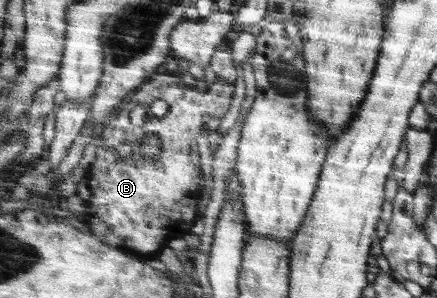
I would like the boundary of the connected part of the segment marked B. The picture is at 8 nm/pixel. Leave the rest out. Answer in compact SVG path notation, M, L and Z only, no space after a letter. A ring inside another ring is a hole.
M157 73L131 93L115 117L111 118L103 129L103 139L97 148L96 161L90 165L86 173L92 195L88 202L88 211L84 217L78 219L85 229L90 230L99 240L106 241L109 245L130 250L139 255L160 252L171 238L184 237L190 232L195 218L198 218L195 208L199 204L199 198L202 197L202 190L198 187L191 188L191 182L198 182L199 170L201 170L201 162L197 156L197 138L201 136L201 116L222 119L227 114L231 106L231 98L233 98L233 86L227 80L218 78L208 87L207 94L205 92L201 94L195 90L195 87L182 83L178 74ZM155 100L165 100L169 106L162 118L155 117L150 112L150 104ZM134 106L142 106L148 112L146 122L142 126L130 123L129 112ZM152 132L160 138L161 154L154 159L141 158L139 145ZM123 144L132 146L134 155L130 158L121 158L117 155L116 147Z

